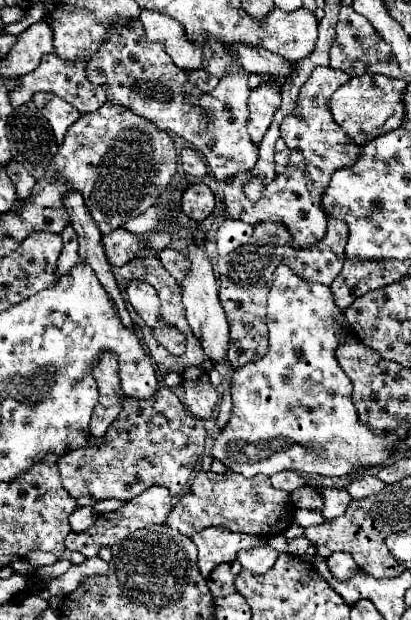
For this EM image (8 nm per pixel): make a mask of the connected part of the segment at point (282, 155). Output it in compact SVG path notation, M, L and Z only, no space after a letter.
M280 138L278 142L276 142L276 172L284 172L284 168L288 166L288 156L290 156L290 152L288 152L288 146L284 144L284 140Z

